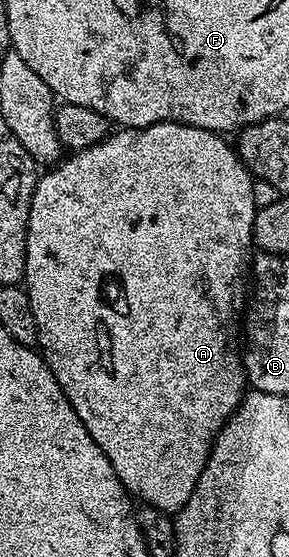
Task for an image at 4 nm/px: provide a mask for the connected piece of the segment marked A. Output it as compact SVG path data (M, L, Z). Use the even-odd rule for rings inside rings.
M156 123L114 130L111 137L97 146L70 154L69 160L66 158L50 166L46 170L49 172L41 175L31 197L31 209L27 217L23 286L31 301L31 313L35 313L39 354L59 381L59 389L63 389L67 401L71 401L87 433L91 433L99 449L103 449L107 461L111 461L125 490L130 496L138 500L141 498L142 504L168 513L176 513L183 505L187 505L207 465L217 432L236 411L247 390L239 339L233 336L233 326L236 323L238 326L239 312L247 299L245 279L247 283L251 271L249 247L254 246L253 222L259 202L253 196L254 176L250 175L244 161L237 156L234 144L225 139L228 138L224 134L186 123Z

